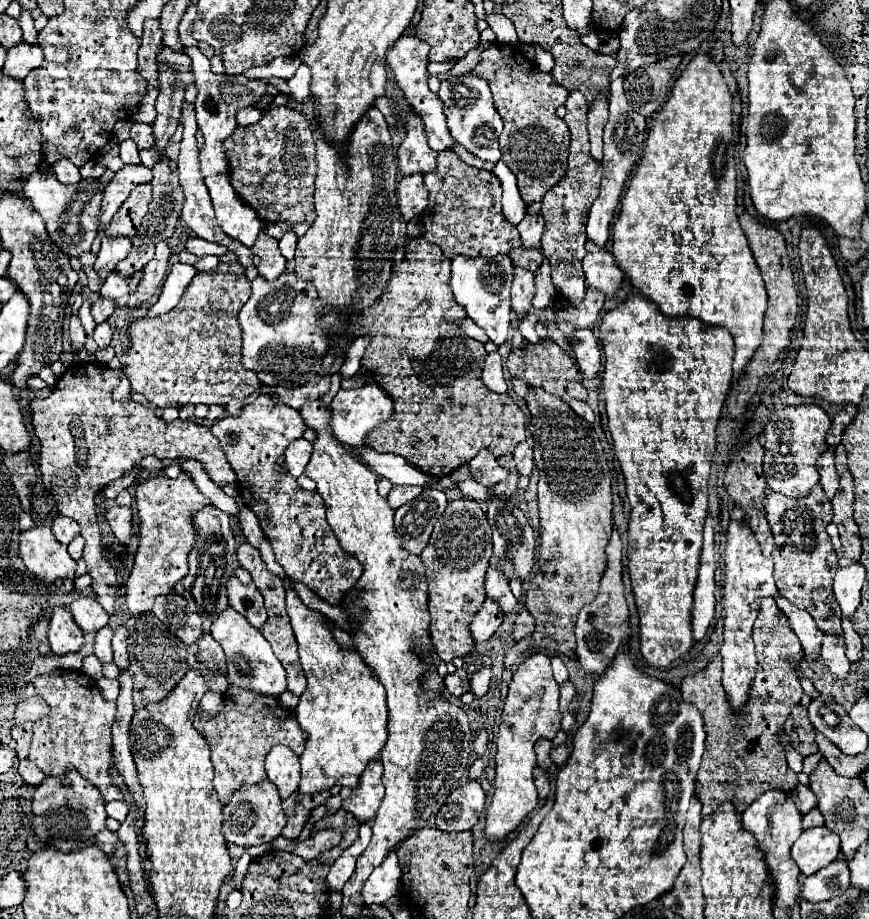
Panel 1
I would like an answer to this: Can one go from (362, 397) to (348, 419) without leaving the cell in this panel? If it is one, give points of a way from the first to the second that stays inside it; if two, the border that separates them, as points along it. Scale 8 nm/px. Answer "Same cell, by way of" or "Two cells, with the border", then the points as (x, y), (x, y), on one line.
Same cell, by way of (364, 409)

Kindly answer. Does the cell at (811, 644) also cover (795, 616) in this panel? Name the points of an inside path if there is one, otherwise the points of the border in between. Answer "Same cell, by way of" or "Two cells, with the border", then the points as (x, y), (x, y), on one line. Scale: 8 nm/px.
Same cell, by way of (804, 630)

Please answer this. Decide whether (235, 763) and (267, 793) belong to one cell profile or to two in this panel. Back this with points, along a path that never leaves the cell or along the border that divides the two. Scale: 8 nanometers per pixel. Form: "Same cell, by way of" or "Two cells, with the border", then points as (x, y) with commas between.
Two cells, with the border (223, 805), (230, 802), (231, 794), (236, 793), (244, 783), (257, 785), (259, 782), (267, 779)

